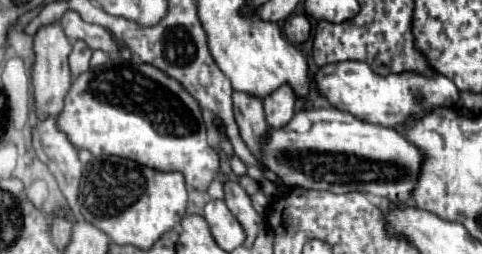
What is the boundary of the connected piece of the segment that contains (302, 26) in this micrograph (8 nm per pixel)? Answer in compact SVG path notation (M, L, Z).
M291 16L287 18L285 26L283 26L283 34L293 42L293 44L305 44L311 36L311 24L307 20L307 16Z

